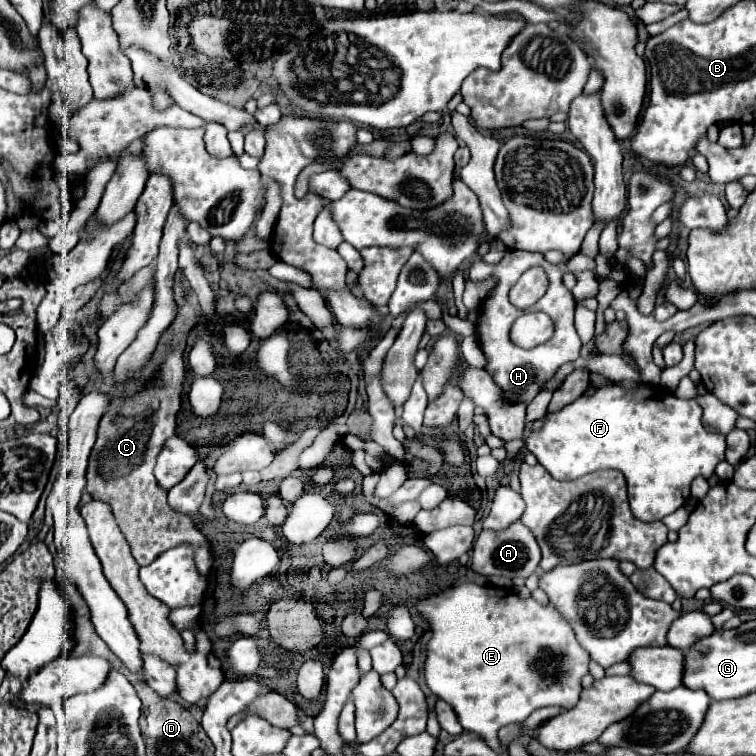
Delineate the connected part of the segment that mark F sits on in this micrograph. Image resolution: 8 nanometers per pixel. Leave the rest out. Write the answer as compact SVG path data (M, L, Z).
M642 384L638 386L638 390L622 390L620 386L608 388L610 390L600 388L592 398L582 396L572 404L564 406L560 412L550 414L544 428L540 432L532 432L526 438L526 448L556 480L574 480L600 468L620 470L628 484L632 514L644 522L662 520L688 500L690 482L696 476L710 478L714 474L716 464L724 460L726 438L722 434L704 430L700 422L702 408L696 400L680 400L672 396L672 392L666 392L662 386Z

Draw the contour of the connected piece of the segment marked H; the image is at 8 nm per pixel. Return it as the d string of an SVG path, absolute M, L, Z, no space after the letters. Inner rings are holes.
M512 250L510 254L504 256L504 260L496 266L486 264L482 260L476 260L470 266L470 280L486 280L488 276L494 276L498 280L498 284L494 286L494 290L490 290L490 294L482 300L482 310L476 322L476 336L478 336L478 346L484 352L488 364L486 364L486 372L492 374L494 382L498 384L498 388L502 390L504 402L532 402L532 398L538 396L538 392L542 390L542 386L546 386L546 382L556 374L558 366L566 364L566 362L574 362L580 356L580 348L582 342L576 334L574 328L574 296L572 292L564 286L562 276L566 272L584 272L586 270L594 271L596 268L595 260L584 256L584 254L576 254L570 258L568 264L550 264L542 254L538 252L526 252L526 250ZM532 266L542 266L550 278L550 288L548 292L526 312L546 312L552 316L554 324L556 324L556 332L554 338L538 348L532 350L524 350L518 348L512 340L510 340L510 328L514 324L514 320L518 316L524 314L524 310L512 306L508 302L508 292L512 288L512 284L518 282L518 278L522 276L522 270L528 270Z

